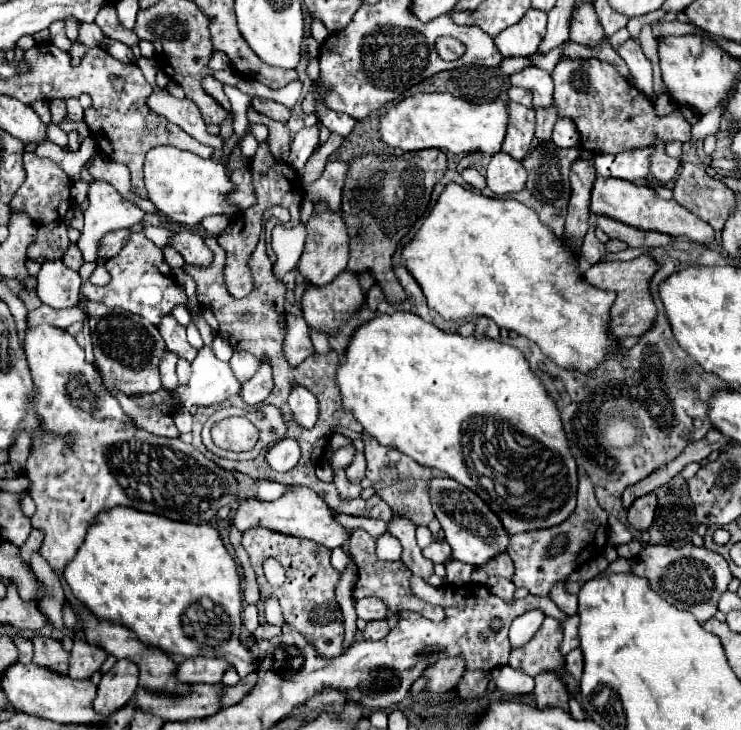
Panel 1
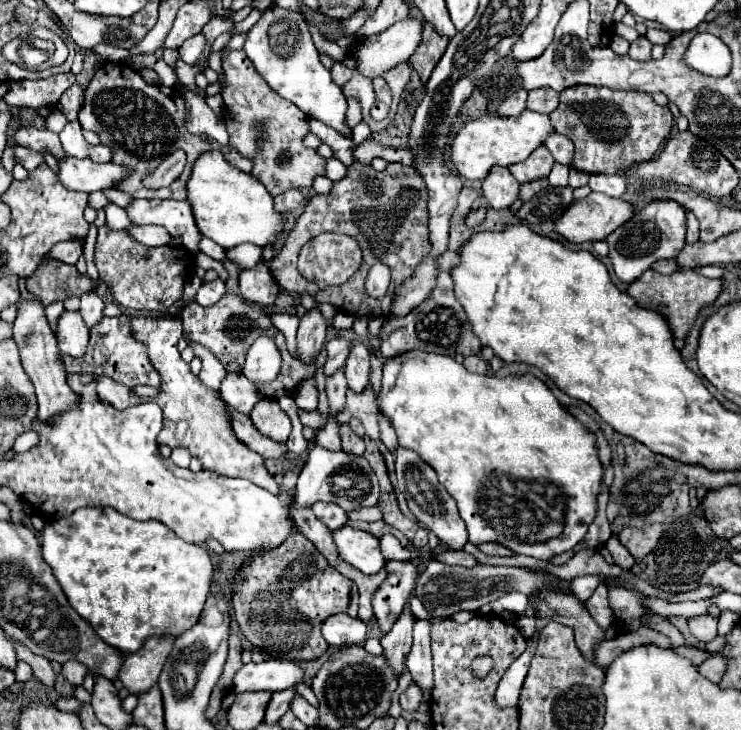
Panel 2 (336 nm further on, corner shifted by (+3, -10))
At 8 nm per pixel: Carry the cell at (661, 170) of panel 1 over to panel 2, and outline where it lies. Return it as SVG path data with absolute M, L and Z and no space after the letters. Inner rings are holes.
M674 200L650 202L648 206L644 206L644 210L634 214L630 222L620 226L606 238L610 248L608 256L612 260L614 272L626 284L640 278L640 274L646 268L650 268L652 262L660 258L666 258L666 260L674 258L674 254L682 250L684 240L686 240L686 216L684 216L684 208Z

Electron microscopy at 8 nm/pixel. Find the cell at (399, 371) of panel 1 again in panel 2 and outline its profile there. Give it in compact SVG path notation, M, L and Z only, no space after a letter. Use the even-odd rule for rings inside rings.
M410 350L386 360L382 372L382 388L376 396L380 414L392 422L400 446L414 450L436 470L440 484L444 484L444 488L458 502L460 516L468 526L470 544L480 546L484 542L498 542L514 554L526 554L548 562L548 558L572 550L584 538L588 524L596 514L596 494L600 490L602 464L596 454L594 436L554 398L542 380L532 374L508 374L502 378L488 374L482 376L468 372L452 356L428 354L422 350ZM534 446L538 446L538 478L546 478L556 486L562 486L562 494L566 494L564 530L558 538L550 538L550 542L518 542L518 536L522 536L524 528L520 516L530 520L534 506L524 510L510 508L498 482L508 474L518 480L534 480Z

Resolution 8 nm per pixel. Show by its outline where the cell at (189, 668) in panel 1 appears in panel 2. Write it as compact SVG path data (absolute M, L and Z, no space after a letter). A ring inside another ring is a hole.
M266 660L262 664L244 664L234 676L234 692L286 690L304 678L304 672L290 660Z

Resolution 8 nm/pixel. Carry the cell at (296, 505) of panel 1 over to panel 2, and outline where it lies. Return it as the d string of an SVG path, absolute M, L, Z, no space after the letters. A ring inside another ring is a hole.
M342 526L338 530L332 530L332 538L336 542L340 558L364 574L376 574L384 566L376 536L364 530Z

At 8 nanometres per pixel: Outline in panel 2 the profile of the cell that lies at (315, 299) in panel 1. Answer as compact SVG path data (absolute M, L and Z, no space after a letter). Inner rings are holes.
M352 340L350 344L350 354L344 366L344 374L348 380L348 386L354 392L362 392L368 384L368 376L370 376L370 350L368 346L364 346L358 340Z

